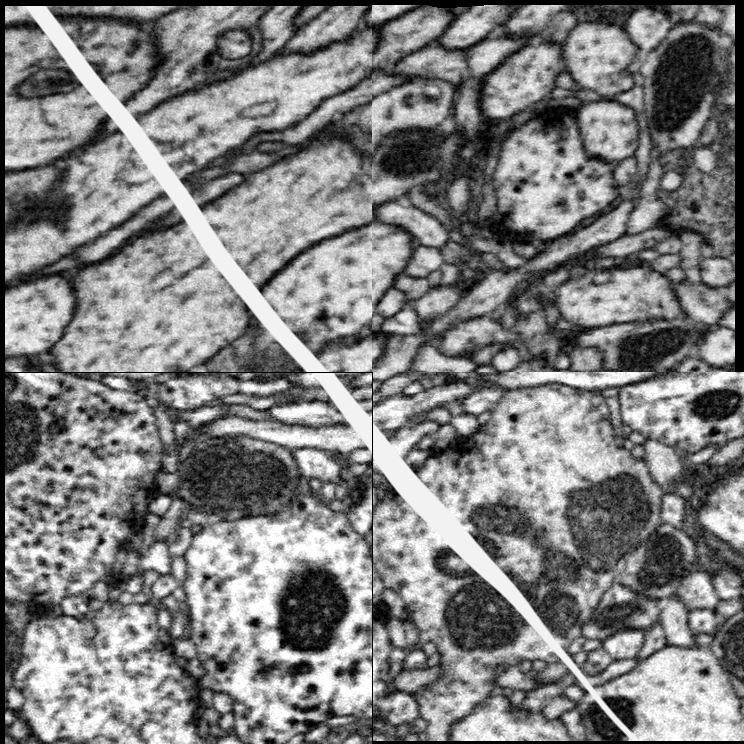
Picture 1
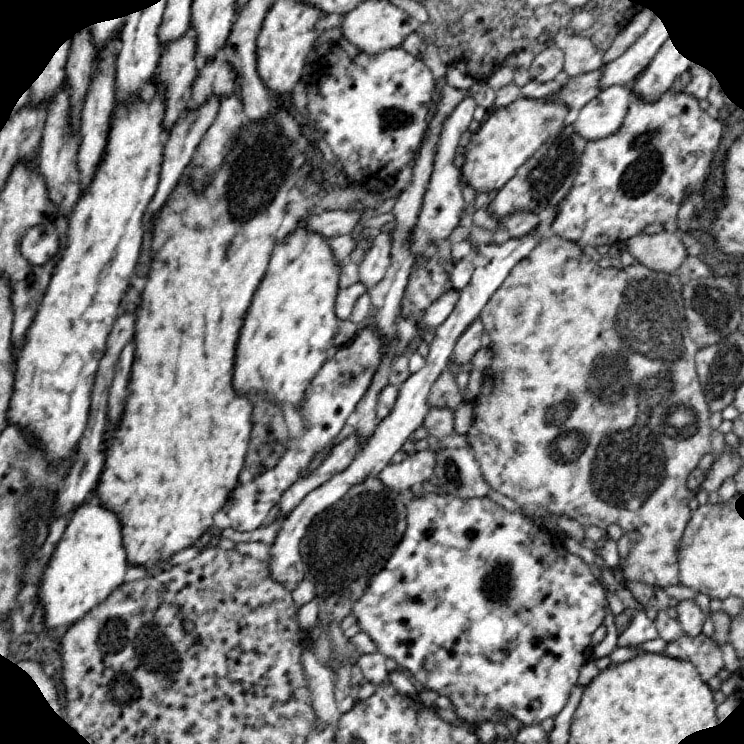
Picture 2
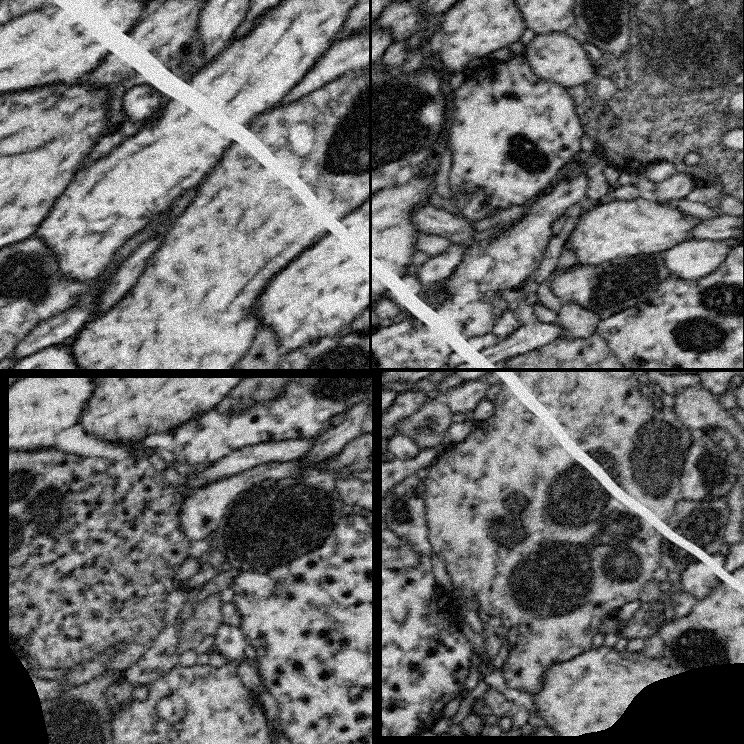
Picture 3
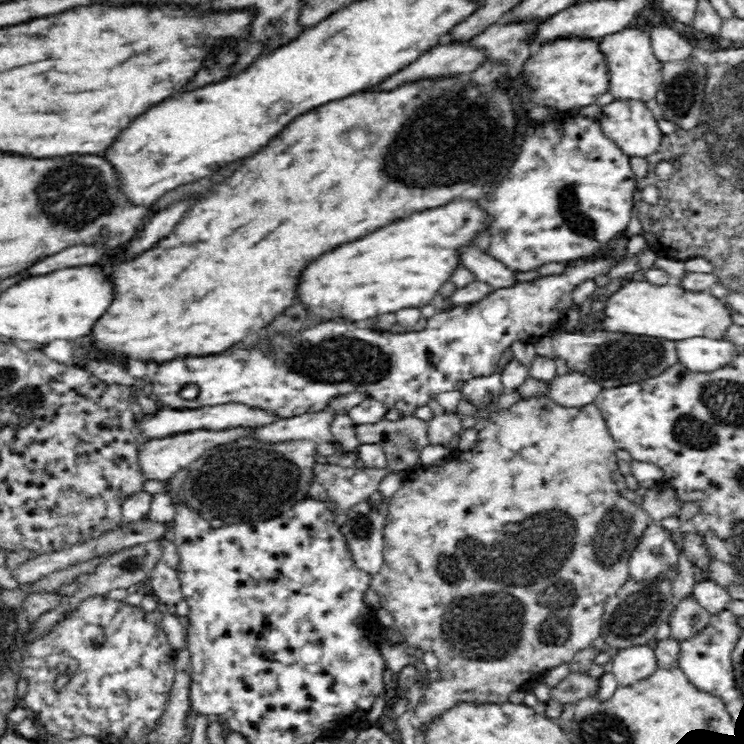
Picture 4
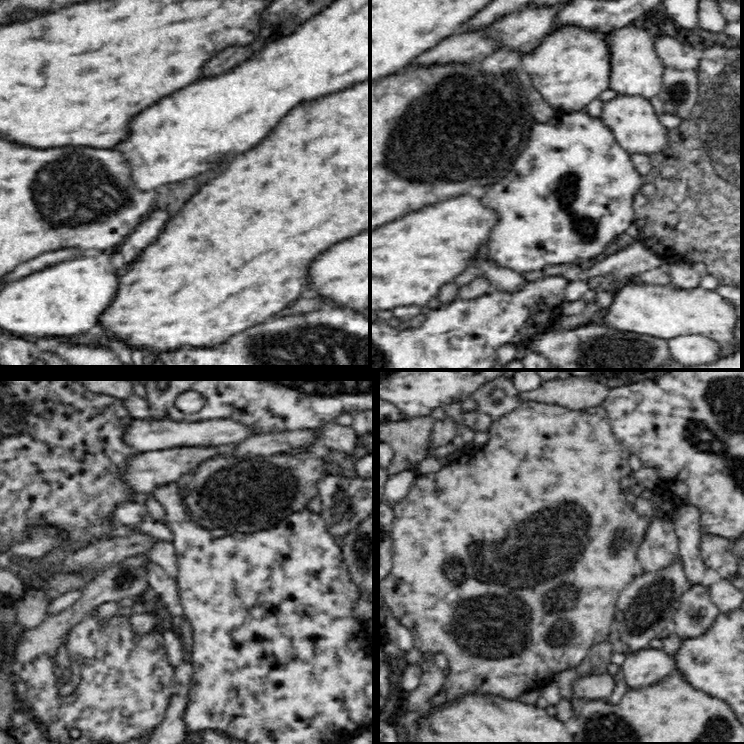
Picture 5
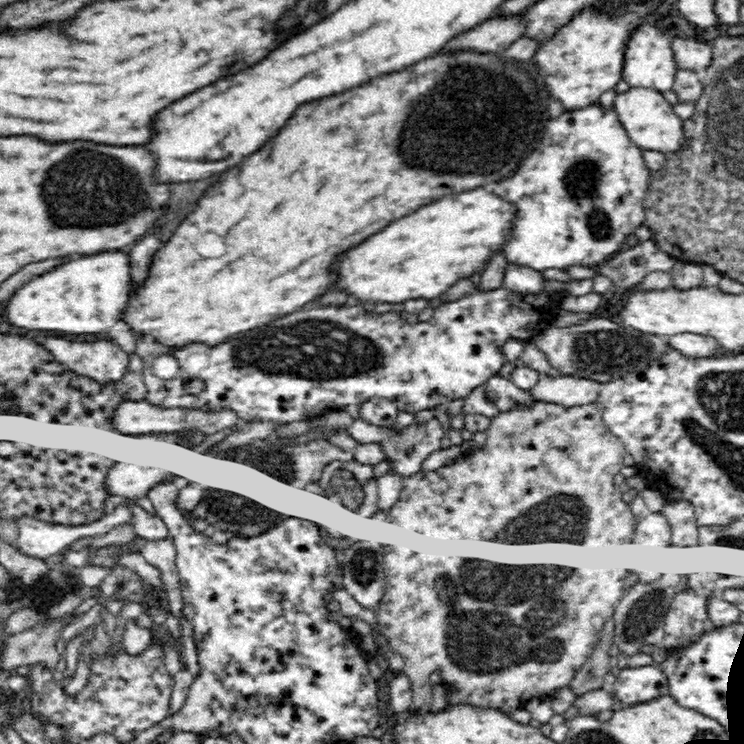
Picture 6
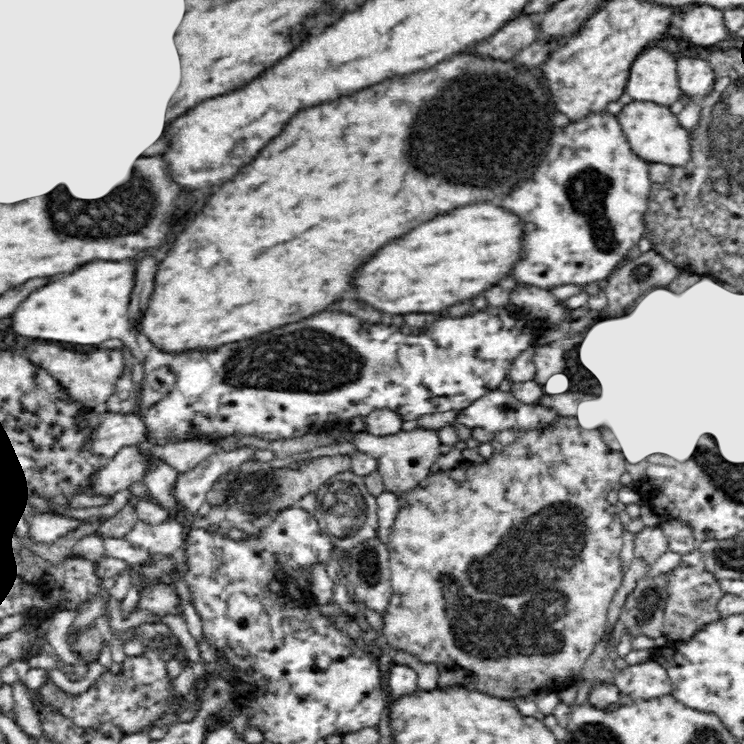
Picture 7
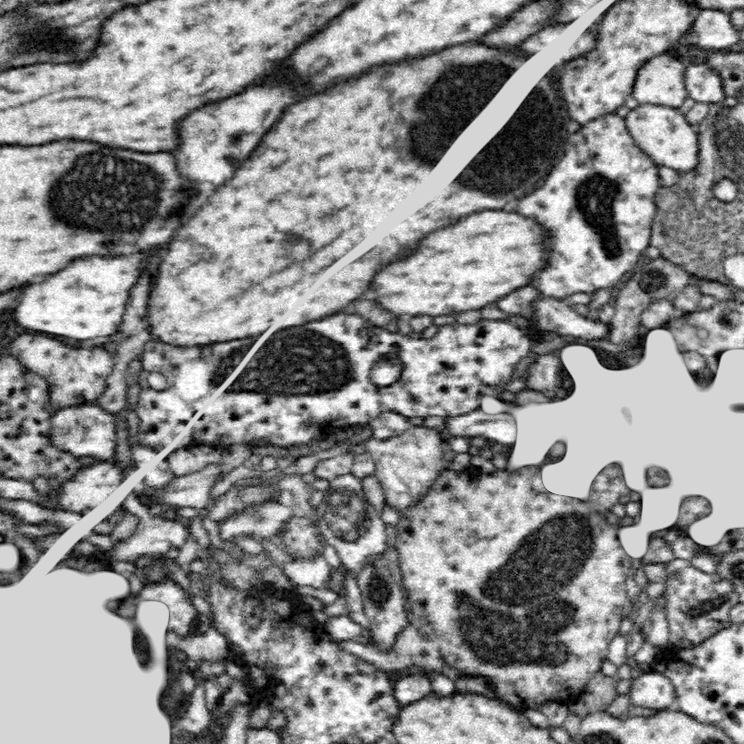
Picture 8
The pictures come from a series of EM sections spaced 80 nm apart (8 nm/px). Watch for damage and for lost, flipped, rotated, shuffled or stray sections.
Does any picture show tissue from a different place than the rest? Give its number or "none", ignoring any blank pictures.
none

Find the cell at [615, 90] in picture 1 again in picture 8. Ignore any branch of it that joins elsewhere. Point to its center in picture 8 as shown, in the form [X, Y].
[660, 82]

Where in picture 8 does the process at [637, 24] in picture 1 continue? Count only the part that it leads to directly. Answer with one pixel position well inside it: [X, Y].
[701, 82]

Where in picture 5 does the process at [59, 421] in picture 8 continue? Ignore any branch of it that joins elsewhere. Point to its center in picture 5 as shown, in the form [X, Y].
[146, 435]

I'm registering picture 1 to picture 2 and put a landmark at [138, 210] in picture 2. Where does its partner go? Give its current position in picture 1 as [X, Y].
[327, 94]

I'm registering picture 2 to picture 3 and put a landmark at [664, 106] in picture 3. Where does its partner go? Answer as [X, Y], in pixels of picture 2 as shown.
[495, 8]

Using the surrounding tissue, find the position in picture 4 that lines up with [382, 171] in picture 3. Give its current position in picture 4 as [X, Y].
[427, 189]

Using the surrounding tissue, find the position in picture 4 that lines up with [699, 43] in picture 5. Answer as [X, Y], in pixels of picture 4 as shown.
[703, 47]

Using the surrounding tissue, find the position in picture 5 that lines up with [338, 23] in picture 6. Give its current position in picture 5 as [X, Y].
[332, 23]

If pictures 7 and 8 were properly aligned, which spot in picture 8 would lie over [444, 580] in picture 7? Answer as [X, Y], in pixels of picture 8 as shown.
[453, 588]

